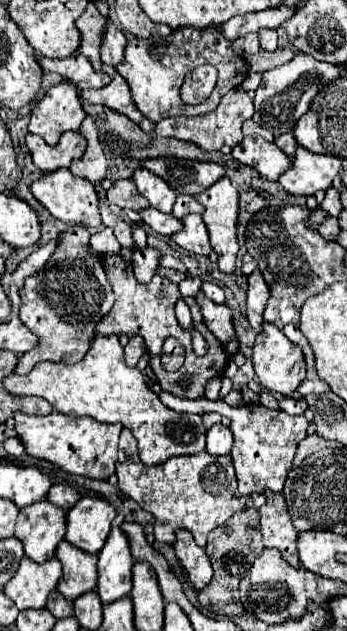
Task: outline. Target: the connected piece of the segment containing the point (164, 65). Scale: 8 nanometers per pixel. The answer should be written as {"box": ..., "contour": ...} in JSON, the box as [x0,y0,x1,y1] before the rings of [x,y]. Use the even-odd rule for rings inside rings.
{"box":[116,28,248,122],"contour":[[[178,28],[166,38],[148,38],[148,40],[130,36],[126,46],[126,58],[122,64],[116,66],[116,70],[128,82],[132,100],[138,106],[138,110],[154,122],[160,122],[162,118],[170,118],[170,116],[198,116],[198,114],[212,112],[216,110],[220,98],[232,88],[238,88],[248,76],[248,66],[244,58],[232,52],[230,42],[226,42],[226,38],[216,32],[216,28],[206,28],[206,30]],[[206,62],[218,62],[218,84],[214,92],[202,104],[196,104],[196,106],[184,104],[178,94],[180,84],[184,82],[184,76],[192,68]]]}

